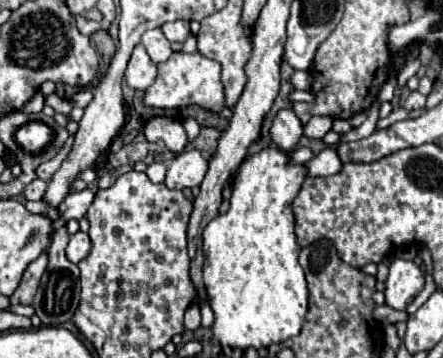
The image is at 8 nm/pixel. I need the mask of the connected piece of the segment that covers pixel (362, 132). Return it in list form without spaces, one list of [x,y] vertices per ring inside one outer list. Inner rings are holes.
[[[375,100],[371,107],[366,111],[366,119],[357,128],[352,128],[350,132],[343,134],[342,142],[356,141],[368,137],[375,130],[376,124],[379,120],[379,109],[381,103]]]

